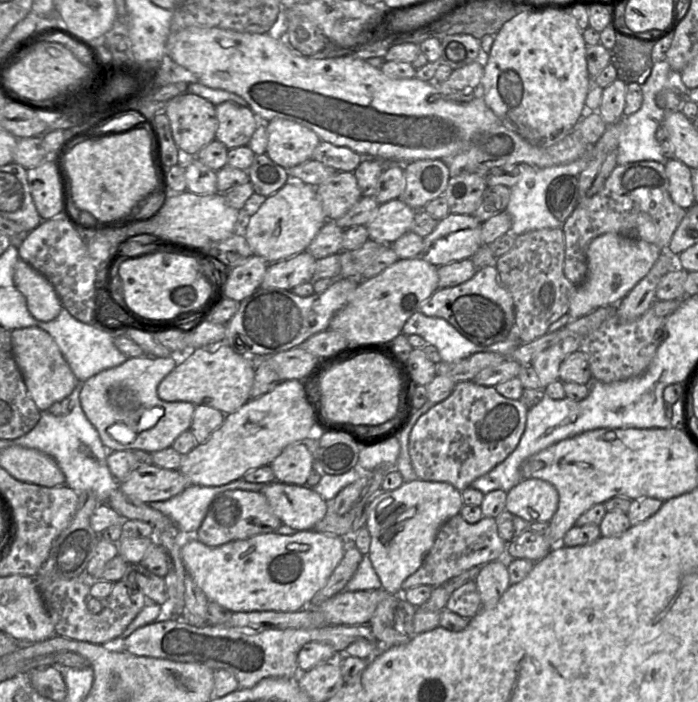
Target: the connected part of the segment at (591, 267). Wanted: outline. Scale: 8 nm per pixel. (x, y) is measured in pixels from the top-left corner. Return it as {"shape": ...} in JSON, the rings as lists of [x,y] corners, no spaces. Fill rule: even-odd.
{"shape":[[[617,233],[596,237],[588,245],[586,278],[575,288],[568,314],[572,318],[580,318],[599,307],[616,305],[648,274],[663,252],[652,243]]]}

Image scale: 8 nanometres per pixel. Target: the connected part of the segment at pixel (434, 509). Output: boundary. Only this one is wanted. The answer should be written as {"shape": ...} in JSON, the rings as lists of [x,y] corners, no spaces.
{"shape":[[[417,479],[403,483],[394,491],[379,492],[370,504],[366,527],[371,535],[368,557],[382,589],[402,594],[402,583],[422,565],[440,527],[459,514],[463,506],[461,492],[444,482]]]}

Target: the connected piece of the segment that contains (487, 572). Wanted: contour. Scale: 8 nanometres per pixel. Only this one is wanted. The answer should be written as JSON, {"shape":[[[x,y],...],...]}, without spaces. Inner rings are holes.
{"shape":[[[505,558],[483,565],[475,580],[483,608],[493,608],[511,585]]]}

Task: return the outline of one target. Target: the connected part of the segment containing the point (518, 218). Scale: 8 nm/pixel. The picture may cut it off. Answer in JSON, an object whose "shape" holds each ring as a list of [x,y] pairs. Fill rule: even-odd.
{"shape":[[[593,146],[592,149],[589,149],[586,152],[585,156],[571,163],[546,168],[536,168],[534,171],[527,171],[522,179],[511,188],[511,197],[506,208],[506,211],[512,218],[512,227],[508,233],[519,236],[530,231],[544,228],[562,228],[563,224],[553,216],[547,207],[546,191],[556,178],[562,176],[578,177],[579,174],[587,168],[592,157]]]}

